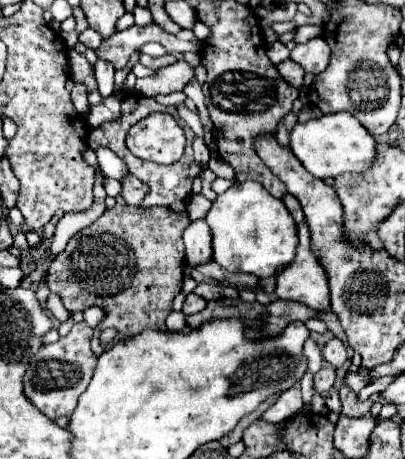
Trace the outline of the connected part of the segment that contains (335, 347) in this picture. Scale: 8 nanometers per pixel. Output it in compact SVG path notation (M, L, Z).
M333 337L325 347L323 347L323 357L325 357L325 361L329 363L329 365L333 365L333 367L343 367L345 365L345 361L347 361L347 347L345 347L345 343L341 341L341 339L337 339L337 337Z

